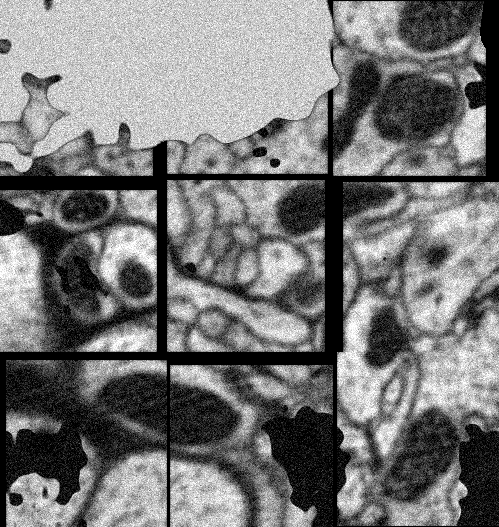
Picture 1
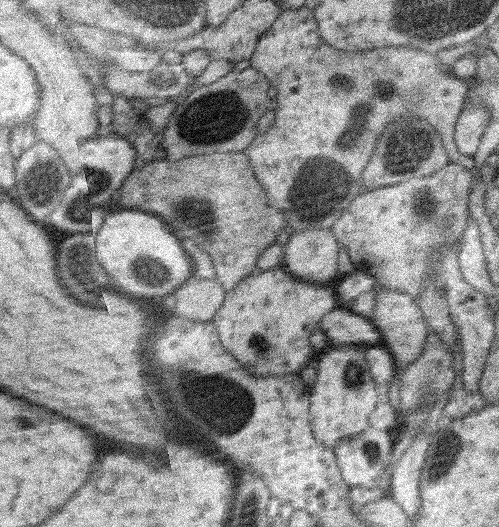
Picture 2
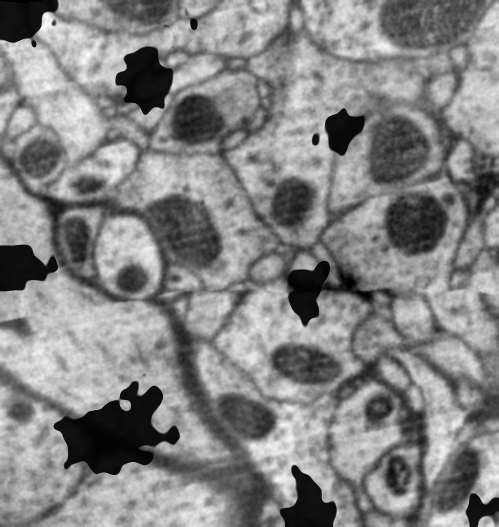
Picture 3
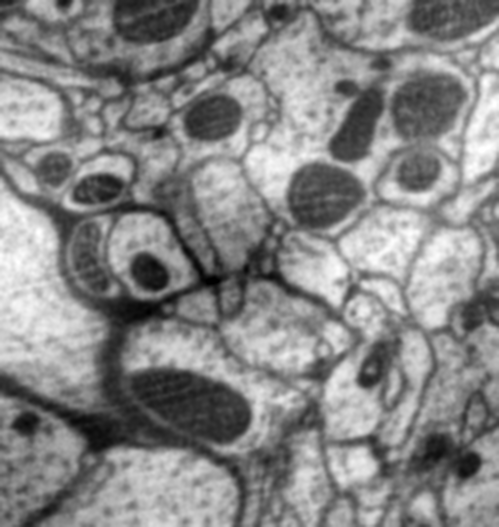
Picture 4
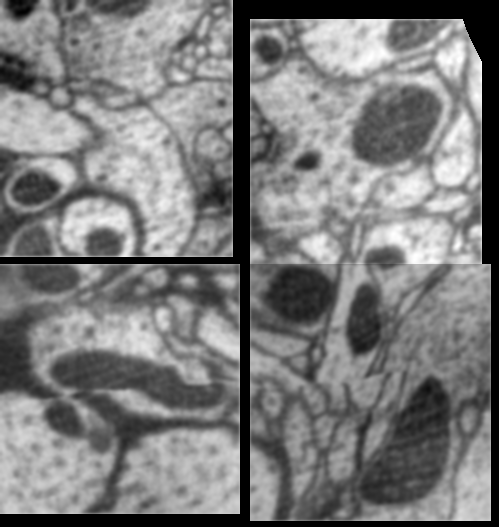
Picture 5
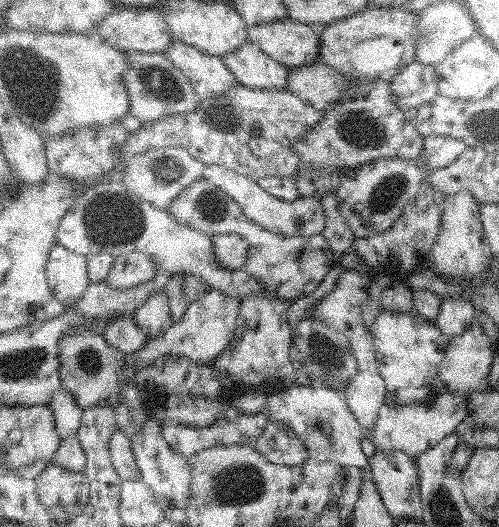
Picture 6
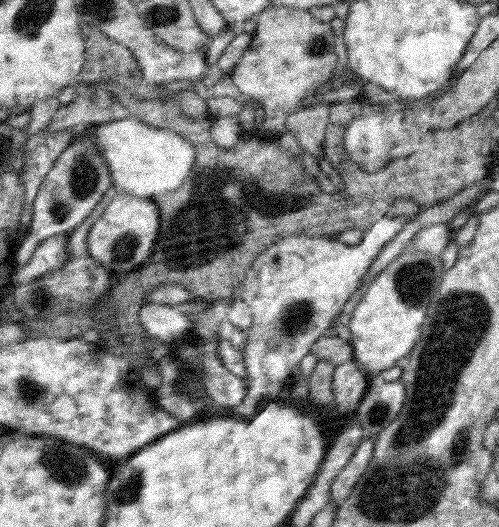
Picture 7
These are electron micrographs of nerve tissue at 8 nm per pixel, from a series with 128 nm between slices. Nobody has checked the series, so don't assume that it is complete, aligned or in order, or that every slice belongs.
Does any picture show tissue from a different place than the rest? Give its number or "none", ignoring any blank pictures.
6

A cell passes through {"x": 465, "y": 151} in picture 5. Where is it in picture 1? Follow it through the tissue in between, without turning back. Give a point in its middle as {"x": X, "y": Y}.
{"x": 473, "y": 138}

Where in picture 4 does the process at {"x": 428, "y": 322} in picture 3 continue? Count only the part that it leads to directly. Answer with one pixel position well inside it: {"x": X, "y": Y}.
{"x": 415, "y": 355}

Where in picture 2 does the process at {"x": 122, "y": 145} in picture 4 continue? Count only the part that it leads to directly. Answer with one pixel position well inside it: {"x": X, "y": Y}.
{"x": 128, "y": 123}

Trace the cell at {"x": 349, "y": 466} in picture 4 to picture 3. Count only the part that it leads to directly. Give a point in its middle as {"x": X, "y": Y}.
{"x": 396, "y": 486}

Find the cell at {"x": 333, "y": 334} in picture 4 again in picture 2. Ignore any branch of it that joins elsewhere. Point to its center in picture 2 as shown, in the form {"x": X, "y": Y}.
{"x": 342, "y": 327}

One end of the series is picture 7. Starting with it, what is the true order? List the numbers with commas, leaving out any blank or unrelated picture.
7, 5, 1, 4, 2, 3

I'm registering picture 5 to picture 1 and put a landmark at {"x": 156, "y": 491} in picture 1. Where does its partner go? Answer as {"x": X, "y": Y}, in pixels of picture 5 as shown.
{"x": 183, "y": 474}

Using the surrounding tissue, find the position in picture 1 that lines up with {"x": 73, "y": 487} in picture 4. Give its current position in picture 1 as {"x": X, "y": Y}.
{"x": 81, "y": 502}

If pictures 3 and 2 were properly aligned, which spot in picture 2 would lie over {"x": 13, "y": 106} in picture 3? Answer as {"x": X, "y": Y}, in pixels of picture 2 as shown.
{"x": 22, "y": 121}

